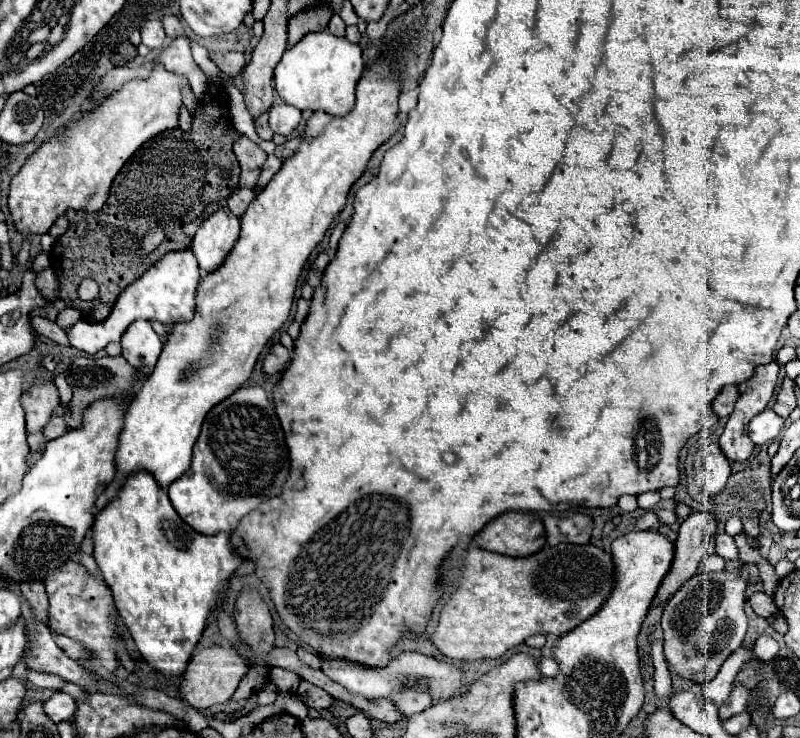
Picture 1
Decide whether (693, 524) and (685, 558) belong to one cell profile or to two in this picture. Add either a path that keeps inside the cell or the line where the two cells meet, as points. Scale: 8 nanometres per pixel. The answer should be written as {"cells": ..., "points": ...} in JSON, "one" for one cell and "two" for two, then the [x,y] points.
{"cells":"one","points":[[687,536]]}

